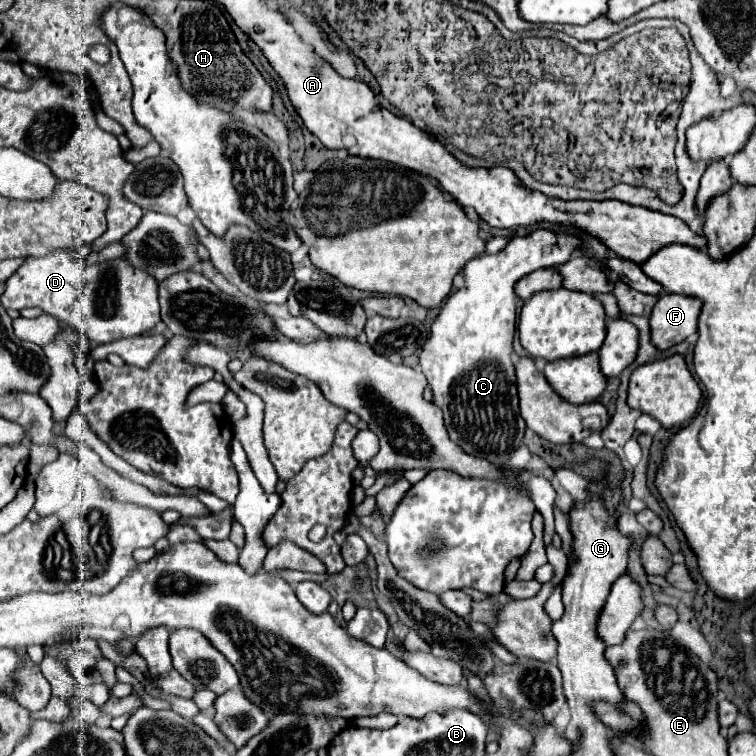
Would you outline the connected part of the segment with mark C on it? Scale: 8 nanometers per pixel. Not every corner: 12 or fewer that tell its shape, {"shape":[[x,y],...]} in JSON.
{"shape":[[534,230],[464,266],[420,368],[466,454],[524,438],[514,284],[580,240]]}

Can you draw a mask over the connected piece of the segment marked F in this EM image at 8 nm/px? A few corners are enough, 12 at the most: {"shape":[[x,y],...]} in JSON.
{"shape":[[660,294],[652,344],[666,350],[696,332],[702,300]]}

